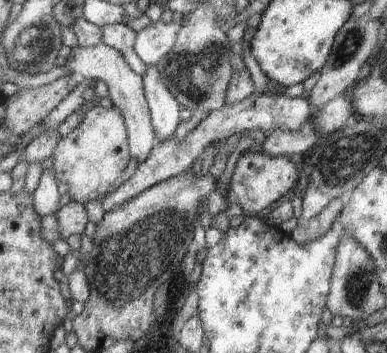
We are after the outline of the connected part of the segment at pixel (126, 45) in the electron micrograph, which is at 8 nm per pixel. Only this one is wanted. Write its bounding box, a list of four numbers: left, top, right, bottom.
[101,24,148,75]

